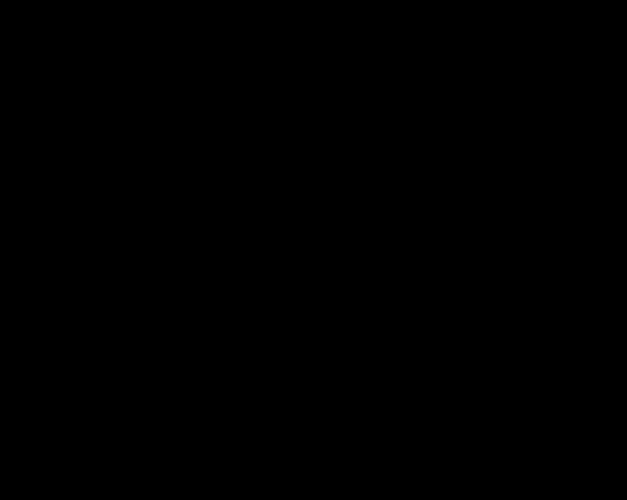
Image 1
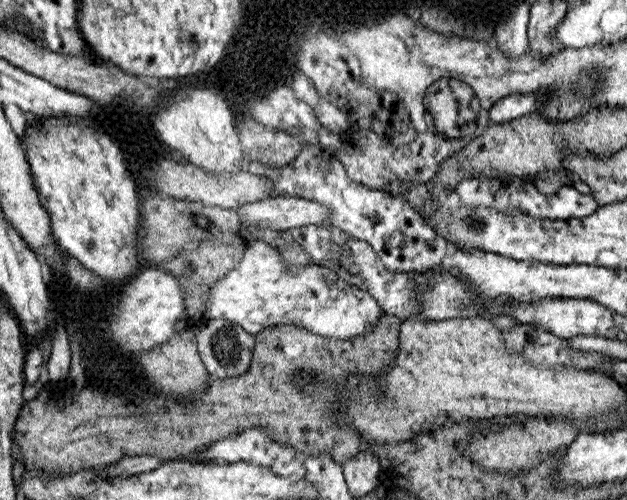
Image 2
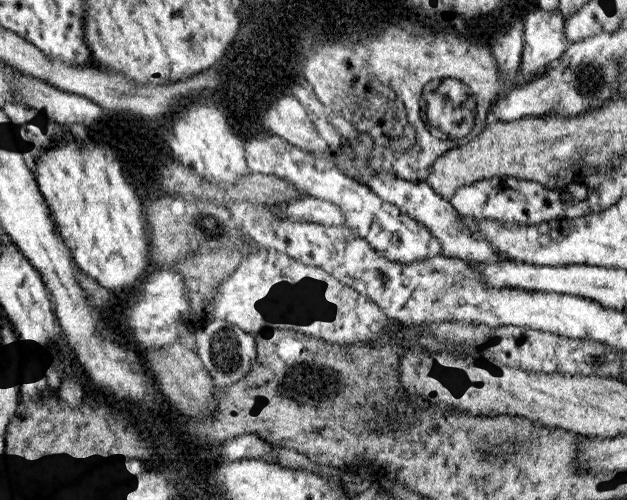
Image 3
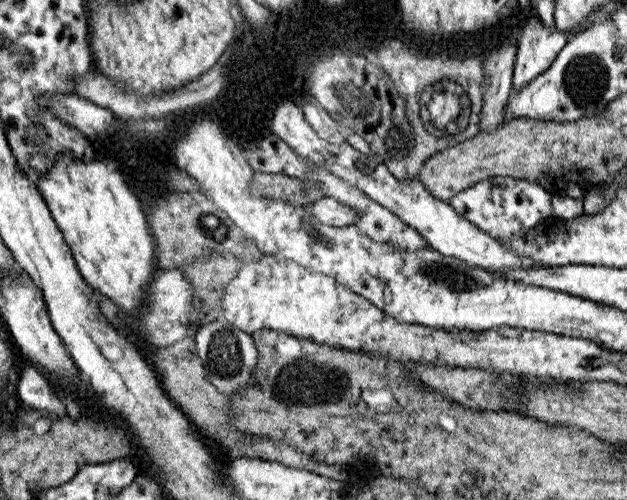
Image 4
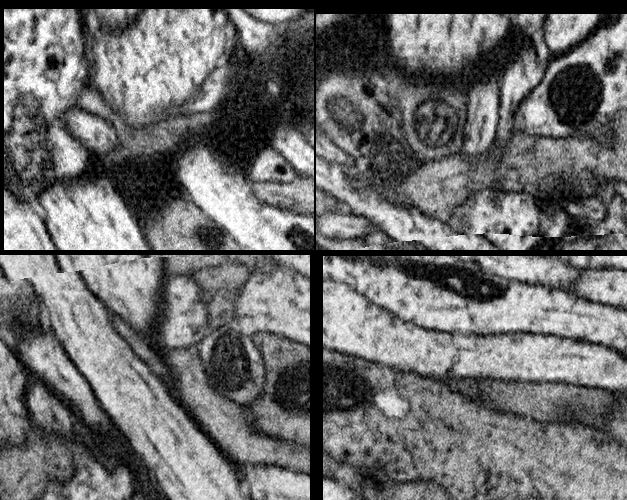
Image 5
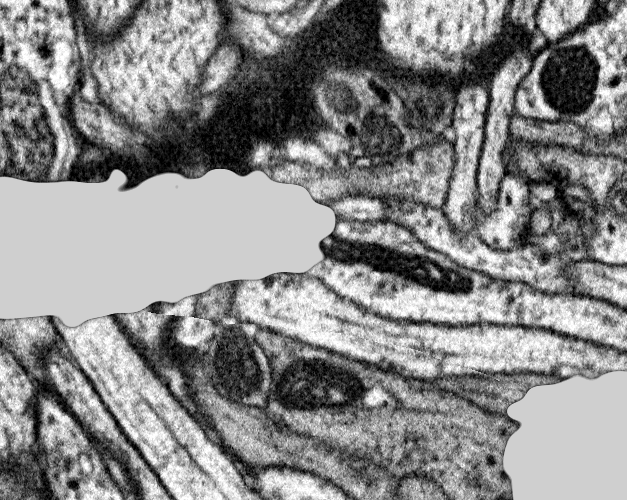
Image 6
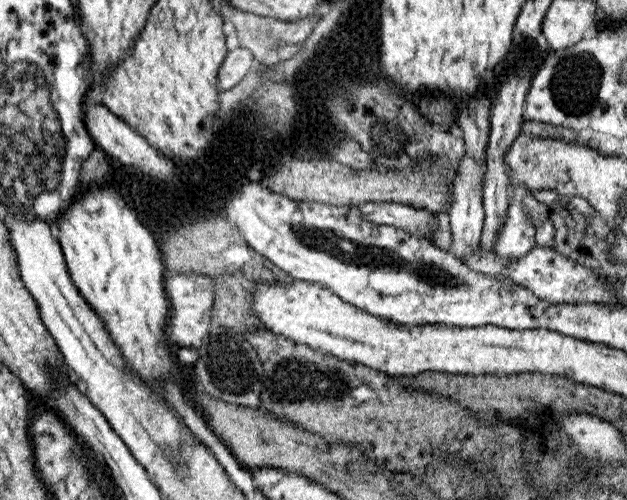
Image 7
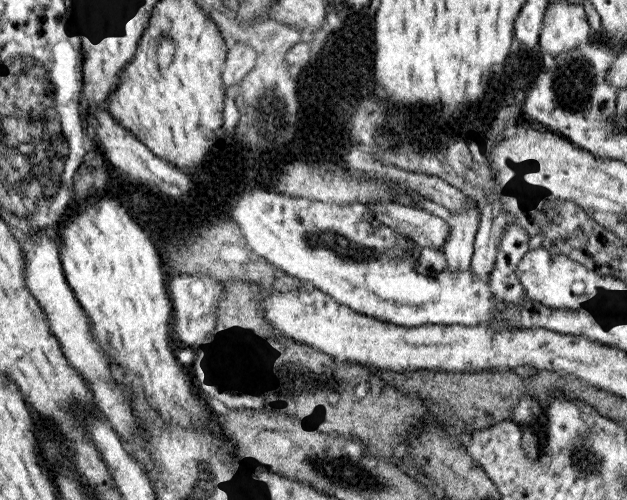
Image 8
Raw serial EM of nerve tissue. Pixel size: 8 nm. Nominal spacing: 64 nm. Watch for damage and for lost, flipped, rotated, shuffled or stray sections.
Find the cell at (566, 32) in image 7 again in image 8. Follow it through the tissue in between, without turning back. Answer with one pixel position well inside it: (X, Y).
(565, 27)

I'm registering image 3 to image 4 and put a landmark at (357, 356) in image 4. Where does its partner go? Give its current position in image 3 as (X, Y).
(357, 356)

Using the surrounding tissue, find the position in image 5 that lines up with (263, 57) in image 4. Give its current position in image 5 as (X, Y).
(258, 66)

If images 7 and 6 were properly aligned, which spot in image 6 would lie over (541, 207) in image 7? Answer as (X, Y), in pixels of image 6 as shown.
(531, 204)

